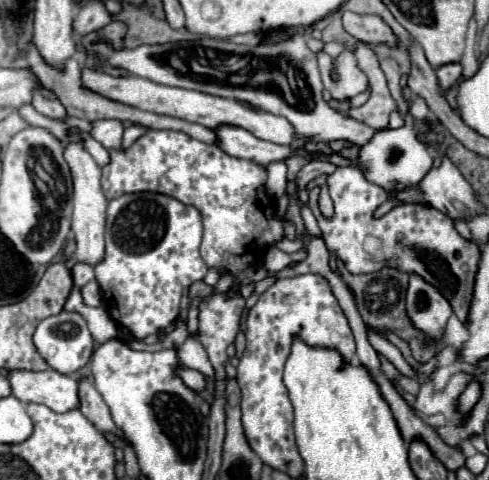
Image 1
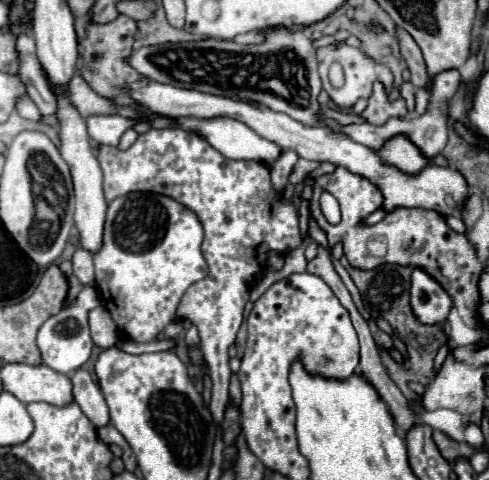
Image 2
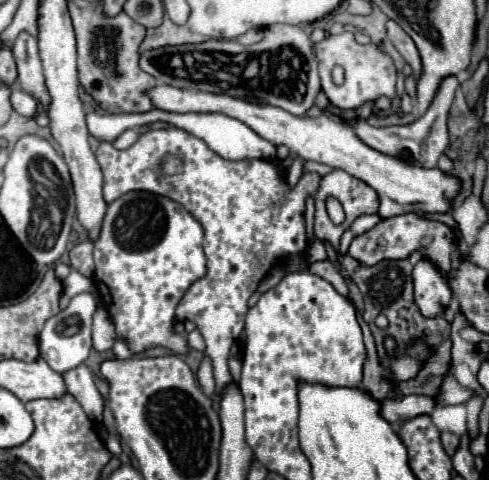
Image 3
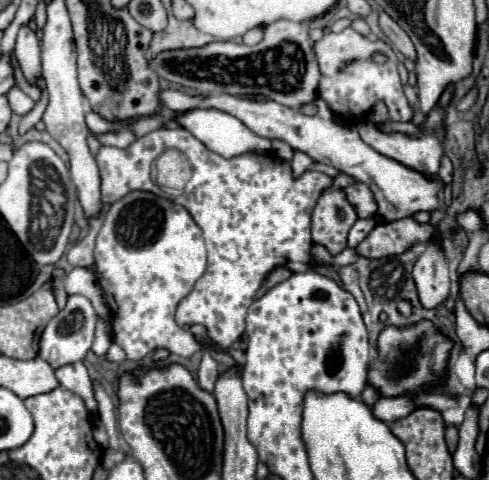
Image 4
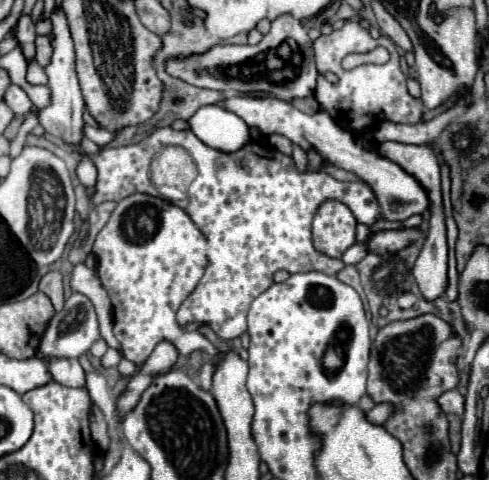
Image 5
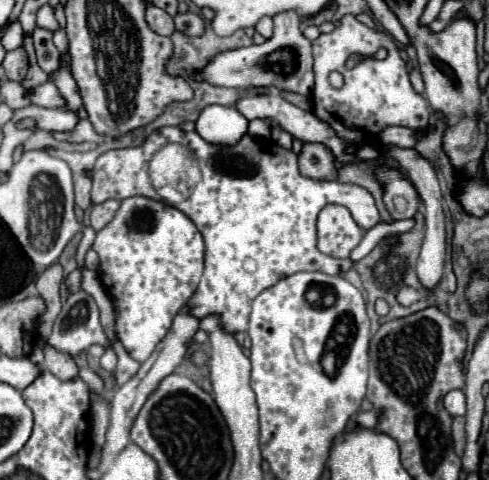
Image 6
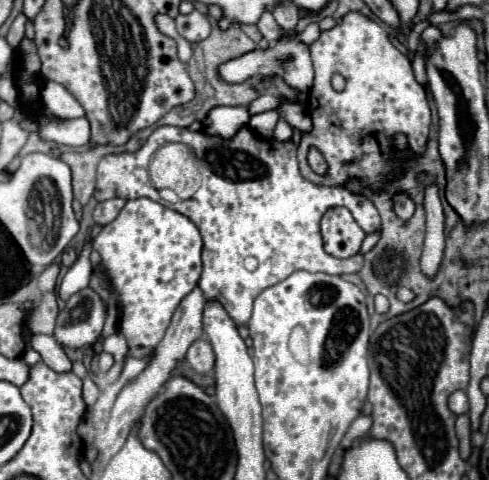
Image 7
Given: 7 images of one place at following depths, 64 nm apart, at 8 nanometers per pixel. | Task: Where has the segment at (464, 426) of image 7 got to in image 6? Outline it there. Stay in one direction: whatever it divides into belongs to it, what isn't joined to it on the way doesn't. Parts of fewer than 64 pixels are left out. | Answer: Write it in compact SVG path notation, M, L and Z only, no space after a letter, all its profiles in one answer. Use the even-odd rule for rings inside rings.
M464 416L454 418L452 424L452 438L454 438L454 450L458 456L464 454L464 444L466 444L466 432L464 432Z

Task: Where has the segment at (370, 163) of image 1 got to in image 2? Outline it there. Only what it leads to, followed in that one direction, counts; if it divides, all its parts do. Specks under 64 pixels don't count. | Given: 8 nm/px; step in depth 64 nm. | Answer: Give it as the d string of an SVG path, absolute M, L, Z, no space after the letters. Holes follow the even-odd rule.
M403 82L400 88L401 97L404 98L409 113L415 108L415 87L411 82ZM394 136L392 140L388 140L384 148L378 150L378 156L386 164L394 164L406 174L418 174L426 164L430 164L430 160L424 158L406 136Z

